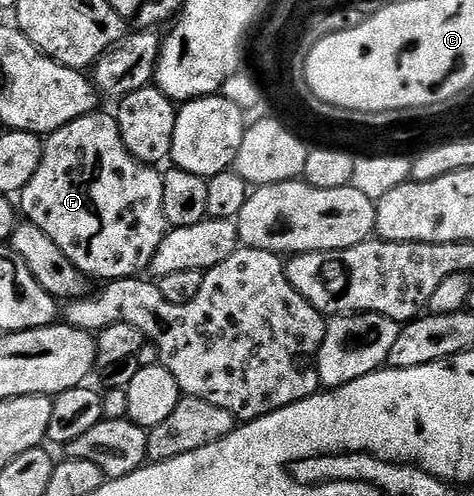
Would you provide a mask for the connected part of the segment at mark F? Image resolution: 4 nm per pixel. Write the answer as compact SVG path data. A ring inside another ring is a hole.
M93 112L47 135L42 164L18 195L23 217L34 223L89 280L135 278L147 271L158 244L170 227L162 212L163 173L140 162L122 144L118 124L111 113Z

